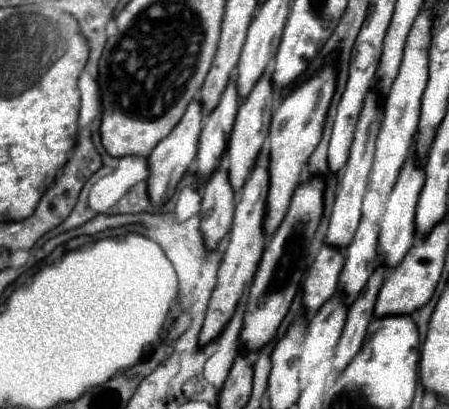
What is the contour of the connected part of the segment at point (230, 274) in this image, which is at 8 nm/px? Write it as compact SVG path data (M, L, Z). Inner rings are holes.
M263 153L257 159L255 169L251 171L247 183L243 185L243 193L239 193L239 203L235 207L235 219L233 219L233 227L231 227L231 239L227 245L227 251L223 253L223 261L217 273L217 285L211 293L211 301L207 307L207 315L205 315L205 323L203 329L199 333L199 345L207 345L211 341L215 341L221 331L225 329L225 325L229 323L229 319L235 313L235 307L245 291L245 285L253 279L259 259L263 255L263 247L265 247L265 235L263 235L263 217L265 217L265 201L267 201L267 187L269 187L269 175L267 175L267 155Z

